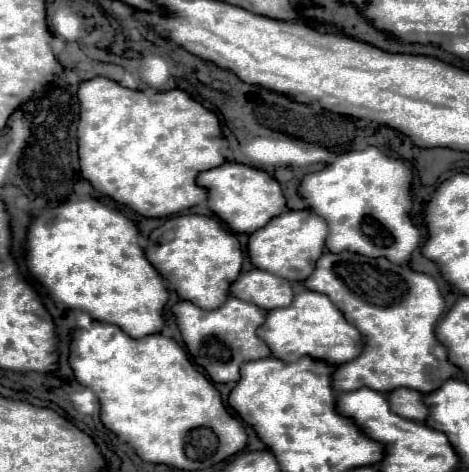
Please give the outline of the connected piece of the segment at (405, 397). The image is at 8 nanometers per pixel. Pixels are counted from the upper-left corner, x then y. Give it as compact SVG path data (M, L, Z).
M409 388L391 390L387 394L387 402L395 414L399 414L401 418L407 418L407 420L423 422L429 414L427 406L423 404L423 396L417 390L409 390Z

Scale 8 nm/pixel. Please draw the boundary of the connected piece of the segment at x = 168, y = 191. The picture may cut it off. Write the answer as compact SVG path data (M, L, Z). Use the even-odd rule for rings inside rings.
M91 78L81 82L77 98L77 146L81 174L97 192L113 198L119 204L129 206L131 210L147 218L173 216L207 200L205 188L197 186L195 178L201 170L211 170L225 162L221 154L221 146L225 140L221 136L219 120L211 110L203 108L183 90L145 94L141 90L119 86L109 78Z

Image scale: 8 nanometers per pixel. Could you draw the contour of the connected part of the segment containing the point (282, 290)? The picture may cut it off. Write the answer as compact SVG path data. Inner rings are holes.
M265 270L241 272L229 288L231 296L251 302L263 310L289 306L293 300L293 288L285 278L269 274Z

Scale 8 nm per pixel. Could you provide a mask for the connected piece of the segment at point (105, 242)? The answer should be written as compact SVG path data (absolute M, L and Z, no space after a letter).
M83 198L31 220L25 264L59 308L83 310L93 320L113 322L129 336L143 338L161 332L165 324L161 312L169 292L165 280L147 262L137 236L137 226L127 216L95 198Z

